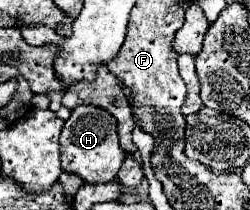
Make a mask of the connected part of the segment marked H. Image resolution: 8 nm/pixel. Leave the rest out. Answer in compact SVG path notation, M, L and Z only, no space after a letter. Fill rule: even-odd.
M79 106L71 112L69 120L63 126L59 144L61 144L63 172L75 174L87 184L105 184L105 182L115 180L115 176L127 156L119 148L115 118L111 118L111 114L107 114L103 108L95 108L95 106Z

